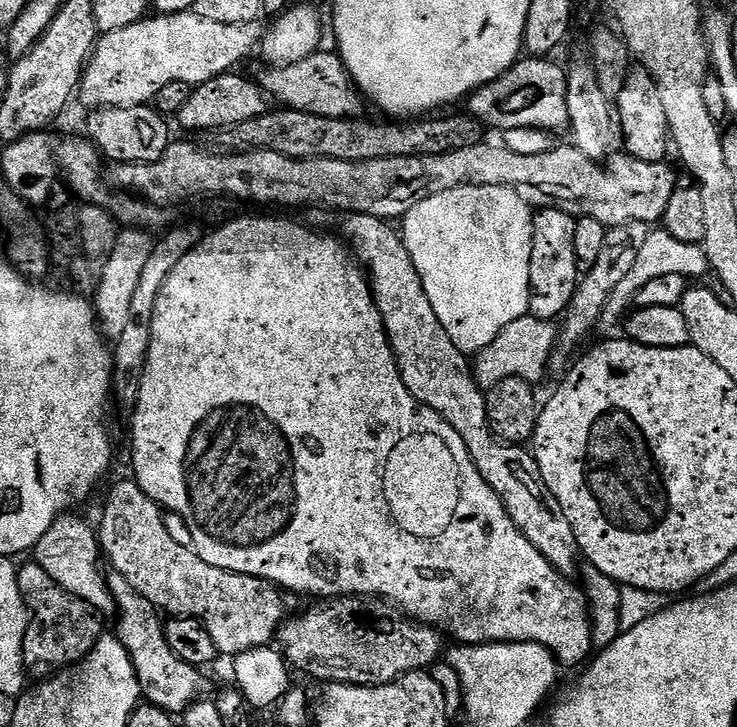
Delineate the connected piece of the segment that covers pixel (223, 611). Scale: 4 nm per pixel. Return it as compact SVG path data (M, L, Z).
M127 479L113 486L104 504L104 517L98 523L98 539L107 563L109 560L115 572L122 574L133 590L142 594L142 598L150 601L161 613L169 612L167 615L172 618L190 616L193 620L202 621L210 638L214 638L217 653L224 655L225 652L228 658L235 658L238 653L251 648L271 645L286 620L281 589L256 576L227 572L218 566L210 566L210 562L202 562L200 555L187 543L179 544L172 537L171 530L164 525L165 513L160 505L138 487L135 479Z

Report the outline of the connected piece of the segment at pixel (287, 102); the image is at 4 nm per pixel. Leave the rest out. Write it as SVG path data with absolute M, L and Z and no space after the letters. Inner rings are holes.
M321 50L302 62L294 62L290 66L268 66L258 76L258 83L264 89L265 97L271 98L277 105L293 108L306 114L318 114L322 118L338 118L347 120L361 115L366 108L366 101L359 88L346 70L344 61L335 51Z

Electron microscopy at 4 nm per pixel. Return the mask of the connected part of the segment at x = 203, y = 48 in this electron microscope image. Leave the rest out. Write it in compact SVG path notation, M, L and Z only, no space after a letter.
M194 10L176 12L172 16L156 14L153 17L153 20L145 18L122 30L103 33L97 39L84 74L80 77L78 89L79 99L84 99L88 110L129 108L148 104L155 101L158 90L162 90L162 86L170 86L170 82L186 82L193 86L205 84L210 78L218 78L226 72L233 71L237 67L235 64L242 63L251 52L255 53L266 31L265 25L260 22L255 24L210 22L210 18L202 18Z

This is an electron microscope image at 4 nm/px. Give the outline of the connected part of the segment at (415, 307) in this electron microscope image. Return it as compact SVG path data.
M346 212L339 218L339 235L350 245L372 285L372 297L384 319L384 331L388 333L406 390L410 390L419 404L438 413L459 434L474 466L500 495L504 509L520 527L520 532L561 576L571 577L576 568L576 556L578 560L574 530L566 514L562 514L558 498L548 492L531 451L524 446L505 444L492 433L488 424L488 402L476 383L473 365L469 357L454 346L442 322L438 322L438 314L434 314L434 306L430 306L430 298L426 298L422 278L406 250L403 235L397 229L395 232L389 221L370 214Z

